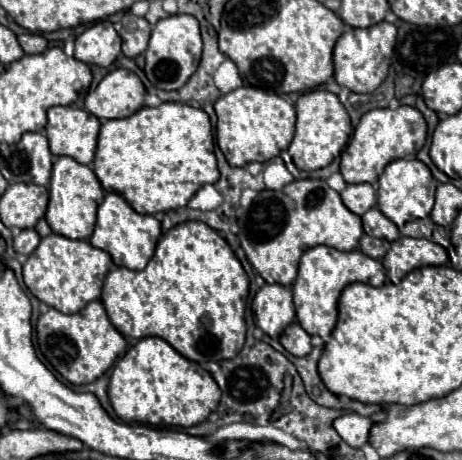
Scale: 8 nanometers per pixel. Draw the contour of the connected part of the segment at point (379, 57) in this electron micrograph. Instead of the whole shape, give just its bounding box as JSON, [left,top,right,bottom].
[333,22,397,92]

